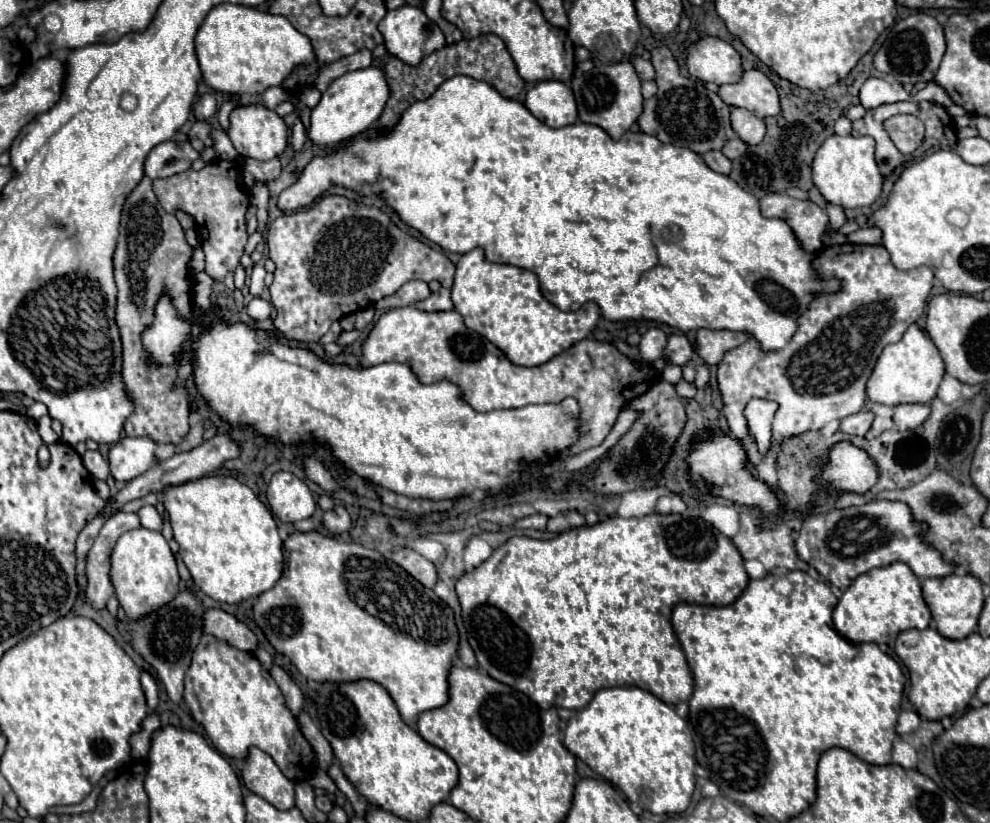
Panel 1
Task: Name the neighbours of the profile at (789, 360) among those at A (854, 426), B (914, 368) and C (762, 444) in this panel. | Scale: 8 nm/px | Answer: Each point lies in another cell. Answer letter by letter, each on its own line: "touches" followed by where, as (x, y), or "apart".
A: touches (853, 413)
B: touches (880, 354)
C: touches (771, 425)

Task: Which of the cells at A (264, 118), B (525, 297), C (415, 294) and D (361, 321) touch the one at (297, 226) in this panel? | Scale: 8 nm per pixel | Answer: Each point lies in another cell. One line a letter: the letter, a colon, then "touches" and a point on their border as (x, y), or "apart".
A: apart
B: touches (453, 276)
C: touches (398, 289)
D: touches (363, 308)

